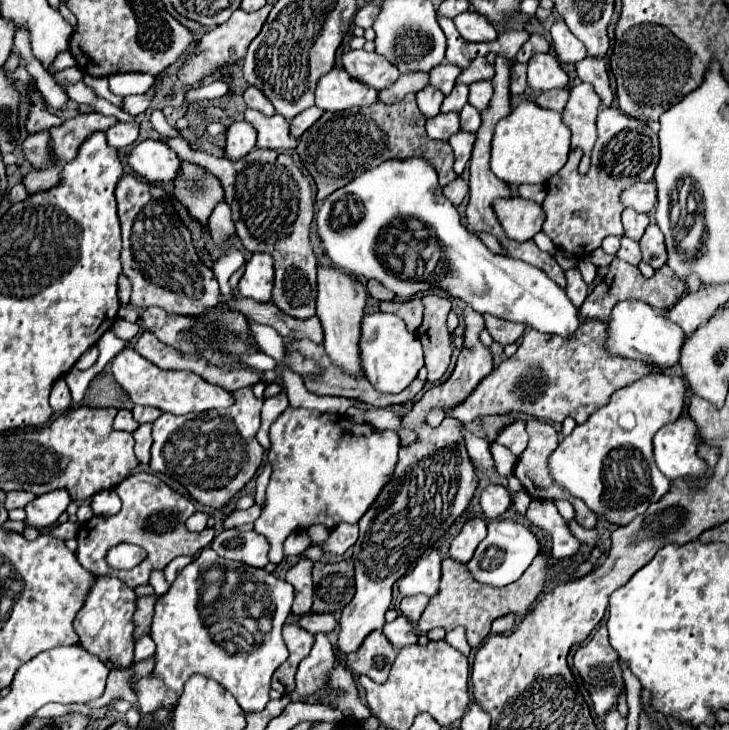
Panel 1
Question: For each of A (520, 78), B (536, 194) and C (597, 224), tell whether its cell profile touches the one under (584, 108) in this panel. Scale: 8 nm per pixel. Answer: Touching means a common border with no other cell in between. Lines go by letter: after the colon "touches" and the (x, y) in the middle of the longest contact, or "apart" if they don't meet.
A: apart
B: apart
C: touches (595, 141)

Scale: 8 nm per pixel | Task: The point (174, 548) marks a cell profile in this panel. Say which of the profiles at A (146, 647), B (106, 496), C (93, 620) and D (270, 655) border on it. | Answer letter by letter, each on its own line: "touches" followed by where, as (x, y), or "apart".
A: apart
B: touches (117, 511)
C: touches (118, 579)
D: touches (200, 550)

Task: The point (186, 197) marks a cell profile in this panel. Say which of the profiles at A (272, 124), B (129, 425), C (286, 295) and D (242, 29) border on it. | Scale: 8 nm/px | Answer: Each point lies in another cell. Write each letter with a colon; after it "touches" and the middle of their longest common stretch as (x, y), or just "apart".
A: apart
B: apart
C: touches (209, 172)
D: apart

